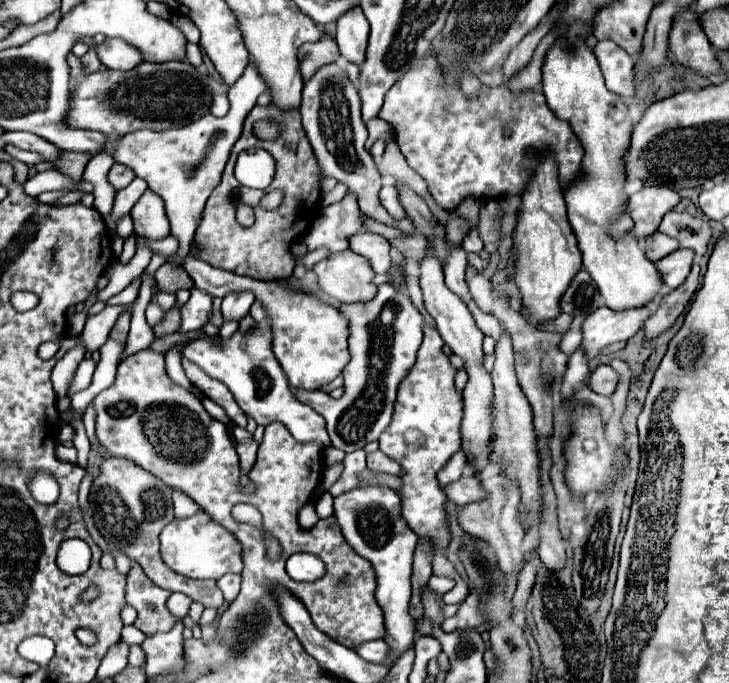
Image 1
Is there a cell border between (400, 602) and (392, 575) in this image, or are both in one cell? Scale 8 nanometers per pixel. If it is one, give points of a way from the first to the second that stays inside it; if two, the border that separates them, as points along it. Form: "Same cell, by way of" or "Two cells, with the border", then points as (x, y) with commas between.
Same cell, by way of (398, 589)

